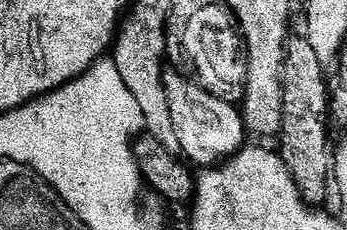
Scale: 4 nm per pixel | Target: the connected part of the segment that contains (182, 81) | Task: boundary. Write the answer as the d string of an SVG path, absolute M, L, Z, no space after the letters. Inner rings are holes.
M175 69L165 70L164 84L166 97L170 100L170 114L174 121L174 130L178 137L180 155L189 164L197 163L197 168L207 169L232 158L245 146L246 128L241 108L235 102L219 99L206 93L204 87L181 75ZM192 162L192 163L191 163Z

